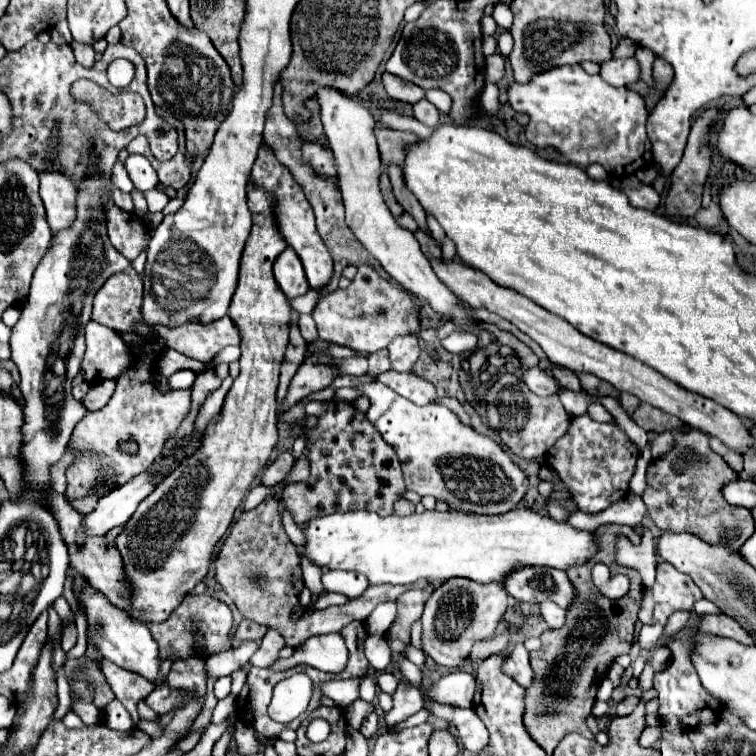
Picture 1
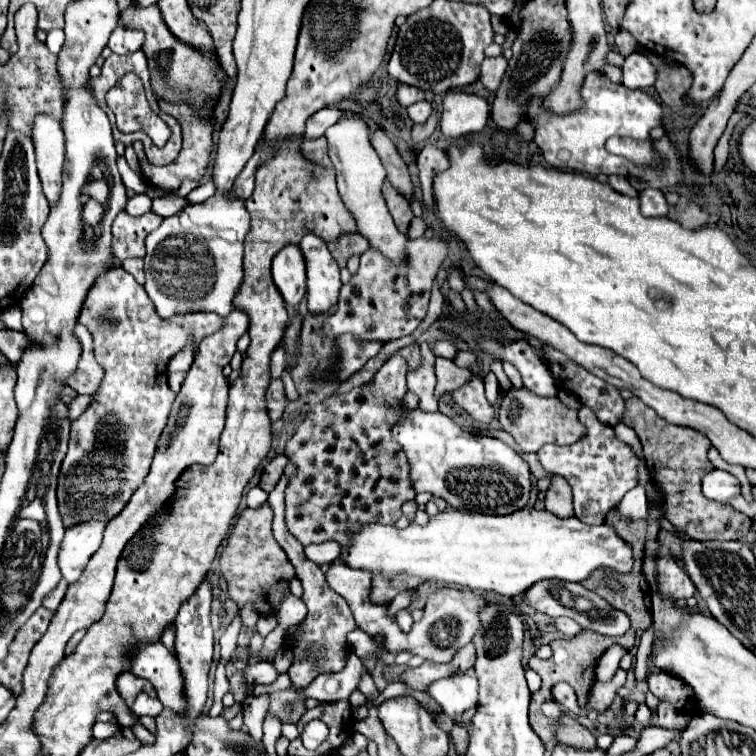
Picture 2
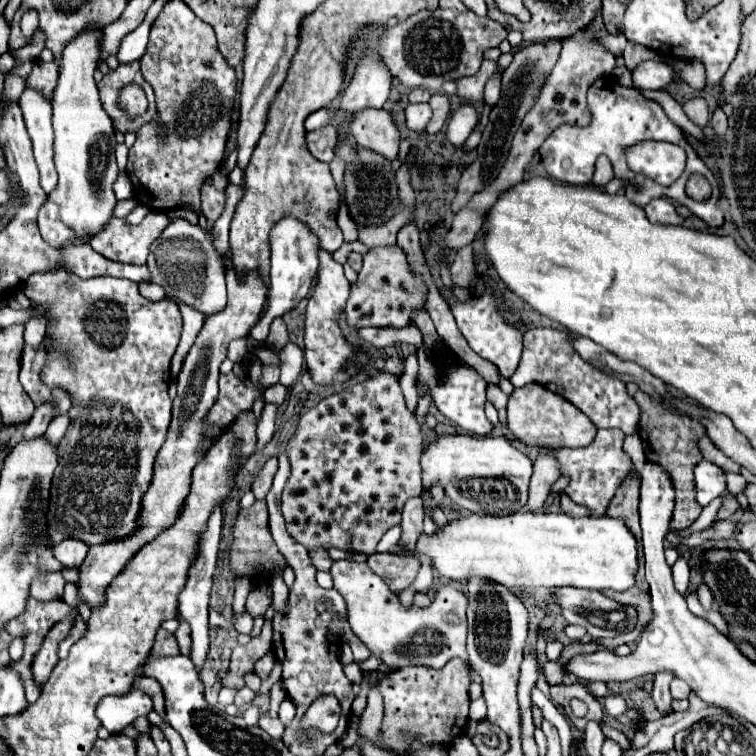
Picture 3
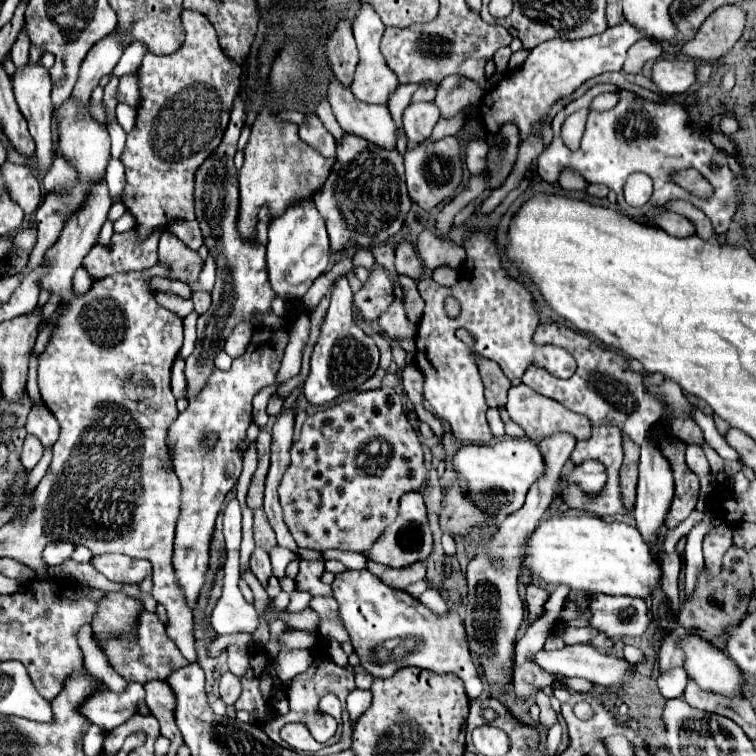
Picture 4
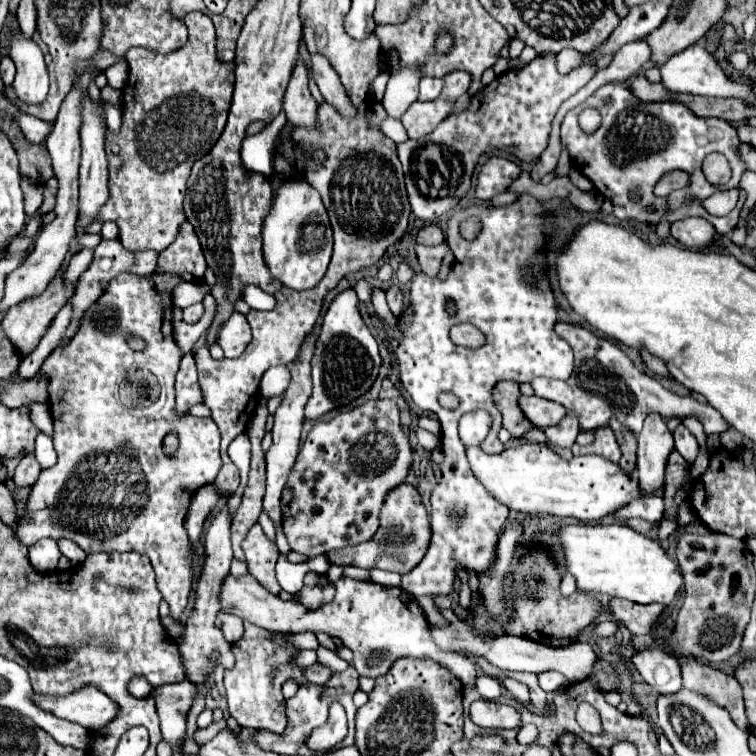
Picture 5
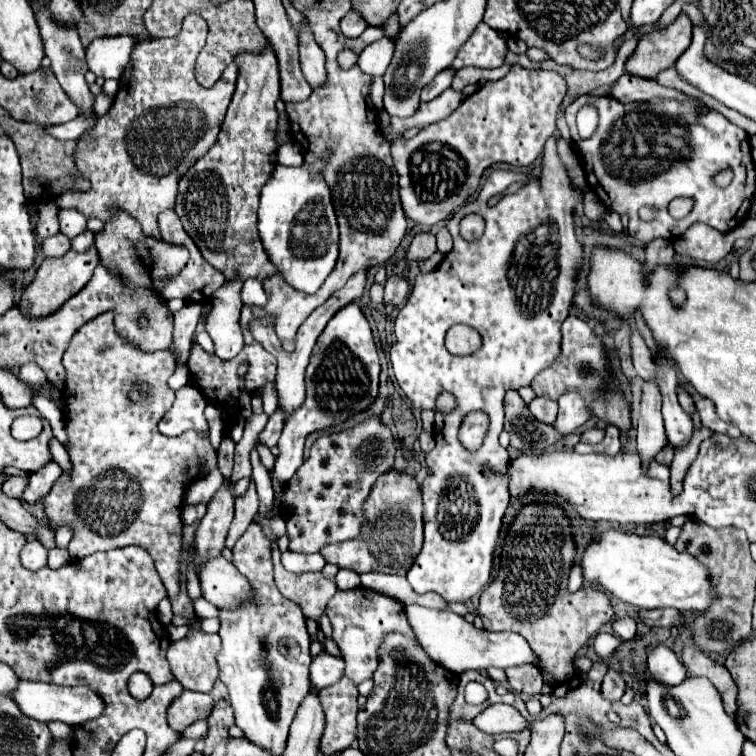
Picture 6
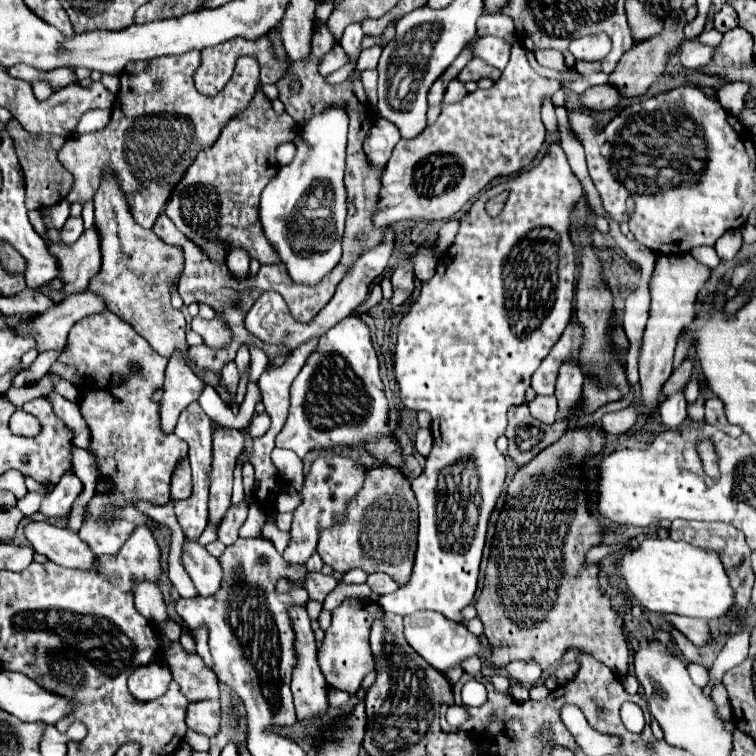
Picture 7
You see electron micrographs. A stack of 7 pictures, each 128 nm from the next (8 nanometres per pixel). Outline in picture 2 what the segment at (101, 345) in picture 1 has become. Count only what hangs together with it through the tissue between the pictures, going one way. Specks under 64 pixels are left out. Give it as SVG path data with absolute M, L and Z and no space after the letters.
M78 324L78 328L74 330L74 336L82 344L82 354L80 354L80 362L76 366L76 372L72 376L68 376L68 380L64 380L64 384L70 386L76 394L92 394L98 388L104 372L98 366L98 362L94 360L90 332L82 324Z

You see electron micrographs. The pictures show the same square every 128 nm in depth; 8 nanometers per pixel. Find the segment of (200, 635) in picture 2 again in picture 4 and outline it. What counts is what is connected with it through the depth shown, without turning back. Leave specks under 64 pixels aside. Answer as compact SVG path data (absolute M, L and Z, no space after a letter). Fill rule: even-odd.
M258 326L252 334L250 346L244 356L232 362L230 370L212 370L208 384L200 390L196 398L190 400L186 412L182 412L176 422L168 428L166 448L172 456L174 470L182 482L182 514L176 528L174 542L174 572L180 580L182 592L192 608L196 604L198 592L204 584L208 570L208 546L212 540L212 530L216 516L222 508L226 494L236 486L242 472L242 458L236 450L240 438L244 438L246 428L252 424L252 398L268 384L274 384L276 370L288 346L288 326L272 328ZM218 432L220 438L212 450L204 448L204 434Z

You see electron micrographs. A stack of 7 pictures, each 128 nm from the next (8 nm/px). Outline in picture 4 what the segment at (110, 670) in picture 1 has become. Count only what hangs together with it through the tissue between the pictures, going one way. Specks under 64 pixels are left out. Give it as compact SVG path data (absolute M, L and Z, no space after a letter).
M162 680L148 682L144 684L144 688L146 688L146 704L150 712L156 716L156 720L160 722L162 736L166 736L172 742L172 748L178 750L184 740L172 716L176 708L176 696L172 696L172 688L168 688L168 682L162 682Z

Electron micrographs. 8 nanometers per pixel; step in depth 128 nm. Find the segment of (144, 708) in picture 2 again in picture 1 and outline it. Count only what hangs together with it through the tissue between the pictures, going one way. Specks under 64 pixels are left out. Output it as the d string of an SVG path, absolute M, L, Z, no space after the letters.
M166 684L160 686L160 688L154 688L152 694L148 694L144 698L144 702L156 712L156 714L164 714L164 712L170 712L174 706L182 704L186 698L174 690L170 690Z

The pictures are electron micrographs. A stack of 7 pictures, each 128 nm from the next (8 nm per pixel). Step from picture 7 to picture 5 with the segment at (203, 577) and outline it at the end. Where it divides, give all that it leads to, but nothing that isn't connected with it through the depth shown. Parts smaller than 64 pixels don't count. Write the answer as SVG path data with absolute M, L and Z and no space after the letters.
M250 574L232 576L222 580L220 588L220 608L234 612L242 620L274 632L326 632L338 636L346 648L352 650L352 666L360 676L378 678L388 672L392 660L402 656L412 658L432 658L444 668L448 668L464 686L476 682L476 664L462 654L442 652L428 632L428 620L408 592L402 588L384 588L374 582L360 582L352 578L340 578L334 583L336 594L332 602L318 610L308 610L298 602L284 602L278 596L262 588Z

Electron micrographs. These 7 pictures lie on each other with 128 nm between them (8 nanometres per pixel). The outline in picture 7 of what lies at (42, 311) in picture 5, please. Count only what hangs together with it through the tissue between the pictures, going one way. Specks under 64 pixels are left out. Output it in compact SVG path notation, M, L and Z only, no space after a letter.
M32 210L28 214L32 228L44 236L48 250L56 254L60 262L60 278L64 280L64 292L80 292L82 288L88 286L88 280L96 276L102 264L102 254L100 254L100 234L96 232L96 226L86 228L84 234L74 242L74 244L58 244L52 242L46 236L46 226L42 222L40 212Z

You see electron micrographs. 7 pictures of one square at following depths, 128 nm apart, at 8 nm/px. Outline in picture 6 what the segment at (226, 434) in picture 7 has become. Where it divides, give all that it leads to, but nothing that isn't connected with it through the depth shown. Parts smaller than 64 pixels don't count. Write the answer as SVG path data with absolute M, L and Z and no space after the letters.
M224 480L220 490L212 496L208 512L196 530L196 556L194 556L196 568L200 568L204 560L220 556L232 516L234 516L234 496L230 492L230 482Z

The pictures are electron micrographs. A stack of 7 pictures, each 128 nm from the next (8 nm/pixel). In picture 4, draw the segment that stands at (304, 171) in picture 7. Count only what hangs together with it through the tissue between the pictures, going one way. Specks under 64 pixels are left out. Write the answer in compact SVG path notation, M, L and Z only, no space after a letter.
M308 200L308 204L296 204L296 208L288 208L284 216L278 216L276 220L270 222L266 266L276 296L284 300L300 300L312 286L312 282L328 270L328 262L330 262L330 240L324 218L316 210L314 200Z

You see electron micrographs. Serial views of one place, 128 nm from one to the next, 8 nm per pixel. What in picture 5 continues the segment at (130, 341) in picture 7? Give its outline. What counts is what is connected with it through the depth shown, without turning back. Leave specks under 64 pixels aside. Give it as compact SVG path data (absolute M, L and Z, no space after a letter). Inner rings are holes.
M154 272L148 278L132 276L132 274L120 274L116 280L110 282L110 286L106 288L106 294L84 314L82 326L76 332L76 336L70 340L70 344L66 348L54 350L44 360L40 372L48 376L50 412L52 412L52 418L54 418L54 448L58 452L58 464L54 468L44 470L40 474L38 482L32 486L26 516L20 520L20 524L14 528L14 532L26 546L36 544L40 538L52 538L52 540L70 538L86 554L92 554L92 552L140 552L140 554L146 554L150 558L152 566L154 566L158 590L160 590L162 598L170 604L170 614L178 620L178 616L186 608L188 594L190 594L190 588L192 588L192 542L188 540L188 534L184 532L184 520L186 520L188 504L190 504L196 488L202 488L204 484L212 482L218 476L222 460L220 460L220 450L218 450L220 448L220 432L218 432L218 426L214 424L212 418L200 418L192 415L174 416L174 376L176 376L180 360L182 360L182 352L172 338L172 288L176 284L180 284L180 278L172 276L172 274L156 274ZM126 334L140 336L148 344L148 348L144 352L130 350L130 346L126 342ZM168 432L176 434L178 442L180 442L174 456L166 456L164 450L162 450L162 442L164 442L164 436Z

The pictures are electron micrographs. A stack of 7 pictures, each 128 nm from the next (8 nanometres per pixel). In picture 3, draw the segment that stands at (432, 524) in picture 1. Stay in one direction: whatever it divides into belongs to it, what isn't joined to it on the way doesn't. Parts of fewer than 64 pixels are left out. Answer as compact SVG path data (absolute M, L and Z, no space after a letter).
M516 512L502 518L494 516L476 516L470 514L466 518L450 522L446 528L436 530L434 536L422 534L416 544L416 554L426 554L432 560L432 566L438 574L448 580L464 582L470 576L494 580L506 588L558 588L558 586L574 586L586 590L616 590L624 592L634 586L634 576L638 570L638 542L636 536L628 530L622 520L616 518L572 518L564 512Z

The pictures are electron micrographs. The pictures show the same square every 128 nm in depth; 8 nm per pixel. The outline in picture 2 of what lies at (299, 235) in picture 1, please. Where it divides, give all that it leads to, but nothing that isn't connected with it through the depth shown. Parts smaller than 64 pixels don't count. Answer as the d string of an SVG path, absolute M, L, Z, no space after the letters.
M308 234L300 242L300 248L304 252L308 270L308 312L314 316L326 314L338 302L342 286L340 266L318 236Z

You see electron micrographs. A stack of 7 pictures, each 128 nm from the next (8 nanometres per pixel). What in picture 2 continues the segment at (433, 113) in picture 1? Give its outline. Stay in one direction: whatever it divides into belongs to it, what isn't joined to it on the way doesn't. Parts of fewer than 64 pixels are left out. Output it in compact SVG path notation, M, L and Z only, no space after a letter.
M422 100L422 102L416 102L412 106L408 106L408 116L414 124L422 124L428 120L428 116L432 114L432 104Z

